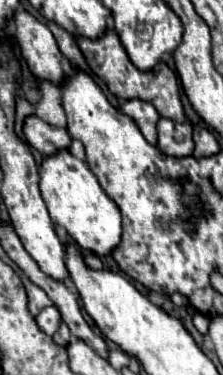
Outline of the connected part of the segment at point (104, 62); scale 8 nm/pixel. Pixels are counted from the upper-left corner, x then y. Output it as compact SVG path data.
M108 31L104 37L92 41L92 39L78 39L80 51L86 57L88 67L92 69L94 75L98 75L108 89L118 97L118 99L140 99L140 101L148 101L156 107L156 111L162 117L168 119L176 119L176 121L188 121L186 117L182 117L182 101L180 101L180 87L178 87L178 79L176 73L166 65L166 63L158 63L152 71L144 73L138 71L132 61L126 55L126 49L122 47L118 35L114 31Z

